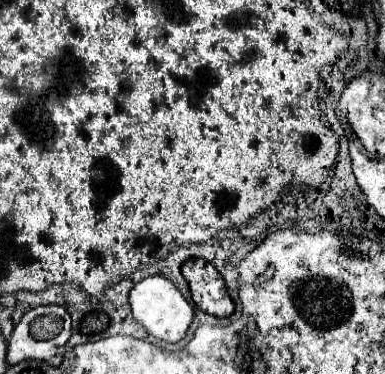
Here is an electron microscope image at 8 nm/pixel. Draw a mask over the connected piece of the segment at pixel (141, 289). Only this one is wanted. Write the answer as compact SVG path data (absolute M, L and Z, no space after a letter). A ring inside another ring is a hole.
M151 276L135 284L135 288L129 294L129 304L133 310L133 318L147 328L149 334L155 338L161 338L165 342L179 342L185 338L193 316L195 316L195 306L189 304L183 294L177 290L173 282L169 282L163 276Z

